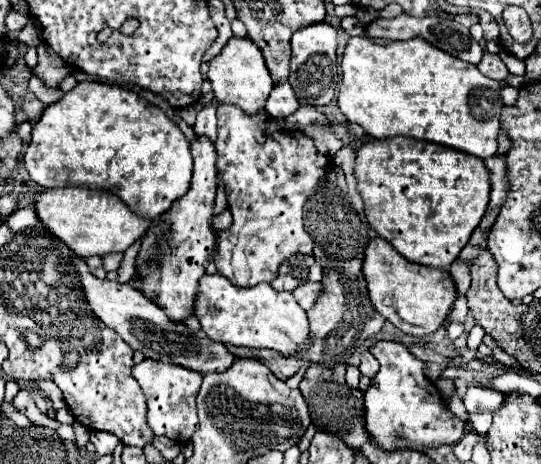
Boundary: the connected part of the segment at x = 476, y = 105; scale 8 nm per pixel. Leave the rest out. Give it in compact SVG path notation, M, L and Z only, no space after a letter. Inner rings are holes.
M350 37L342 59L342 85L338 91L338 107L350 123L358 123L364 133L374 139L404 135L440 143L486 159L498 151L498 119L504 107L500 89L500 83L482 75L476 65L468 65L444 53L442 49L436 49L422 37L392 41L390 45L376 45L368 37Z

